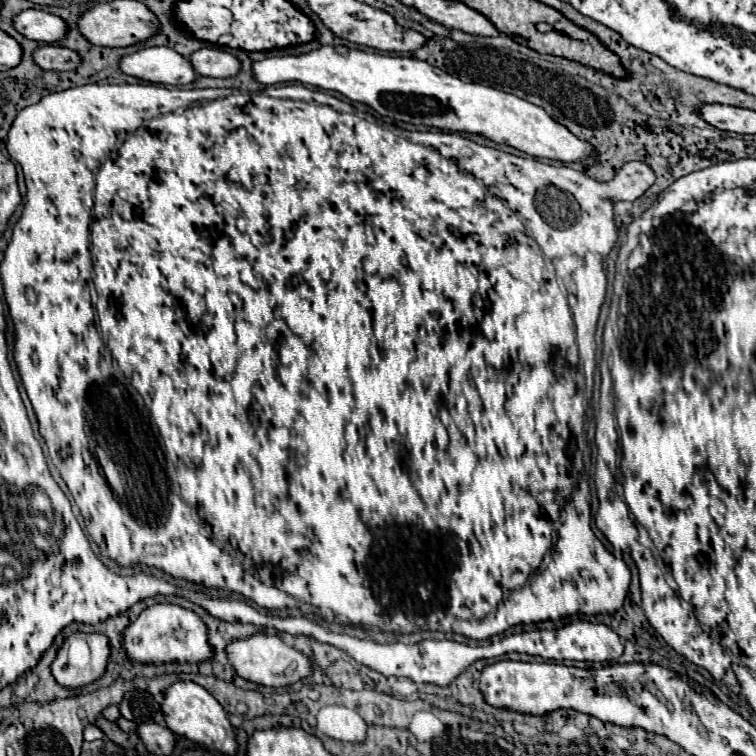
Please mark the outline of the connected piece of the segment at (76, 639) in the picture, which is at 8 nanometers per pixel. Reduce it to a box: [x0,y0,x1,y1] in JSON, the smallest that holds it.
[52,633,110,687]

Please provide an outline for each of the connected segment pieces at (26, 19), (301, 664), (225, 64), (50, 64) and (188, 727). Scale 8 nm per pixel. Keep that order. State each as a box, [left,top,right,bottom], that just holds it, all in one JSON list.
[[12,9,66,43],[228,635,316,687],[190,47,240,77],[32,45,80,71],[160,681,236,755]]

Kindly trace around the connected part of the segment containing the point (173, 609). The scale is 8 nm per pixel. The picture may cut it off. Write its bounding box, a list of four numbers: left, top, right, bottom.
[124,603,214,663]

